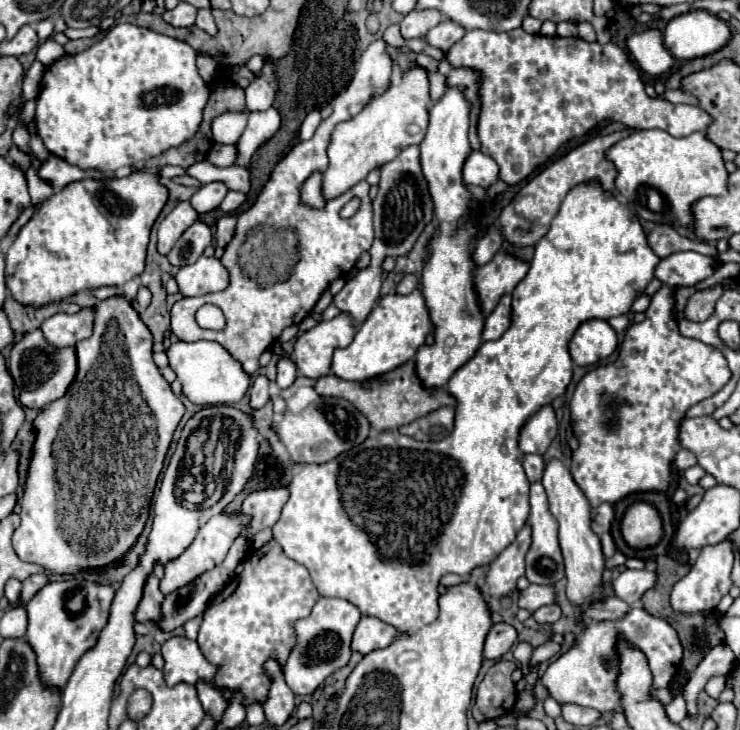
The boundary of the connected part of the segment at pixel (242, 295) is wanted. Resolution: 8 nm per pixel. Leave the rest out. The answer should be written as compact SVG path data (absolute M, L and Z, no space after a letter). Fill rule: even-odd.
M376 38L374 44L370 44L362 54L362 60L349 84L336 96L334 112L326 120L322 120L322 124L318 126L316 134L310 140L298 142L274 166L256 202L244 214L238 214L234 238L226 246L224 256L220 258L220 262L230 274L228 288L198 298L182 298L172 306L170 310L172 334L178 340L182 342L214 340L220 346L224 346L234 360L242 364L246 374L252 376L260 370L258 366L260 354L278 340L280 332L292 324L300 324L310 314L310 310L314 308L322 292L330 286L330 282L346 276L354 268L360 254L370 250L374 240L374 228L372 228L372 200L368 196L370 184L366 180L352 186L348 192L332 200L326 200L324 208L306 206L300 200L300 188L304 180L310 178L314 172L324 172L328 168L326 150L328 150L328 140L332 136L332 128L356 116L368 104L368 100L372 100L372 96L384 92L390 86L390 74L392 74L392 58L386 54L386 42L382 38ZM354 196L362 200L362 206L352 218L346 220L340 216L340 210ZM204 304L216 304L224 312L226 316L224 330L204 330L196 324L194 318L196 310Z

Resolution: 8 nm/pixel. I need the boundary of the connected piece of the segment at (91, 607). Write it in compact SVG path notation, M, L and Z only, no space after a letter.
M60 580L48 582L28 604L26 640L36 652L36 666L40 682L48 688L62 688L84 652L92 650L98 634L108 624L108 612L114 598L112 586L102 586L88 580Z

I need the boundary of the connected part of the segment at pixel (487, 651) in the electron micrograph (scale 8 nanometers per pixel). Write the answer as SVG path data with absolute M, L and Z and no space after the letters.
M492 624L486 642L484 642L484 658L500 660L516 642L518 634L510 624Z

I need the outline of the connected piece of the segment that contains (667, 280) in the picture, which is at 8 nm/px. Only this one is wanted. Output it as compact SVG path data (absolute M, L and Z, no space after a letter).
M676 252L656 266L654 276L662 280L670 288L678 286L694 286L716 272L718 264L714 258L698 254L698 252Z

